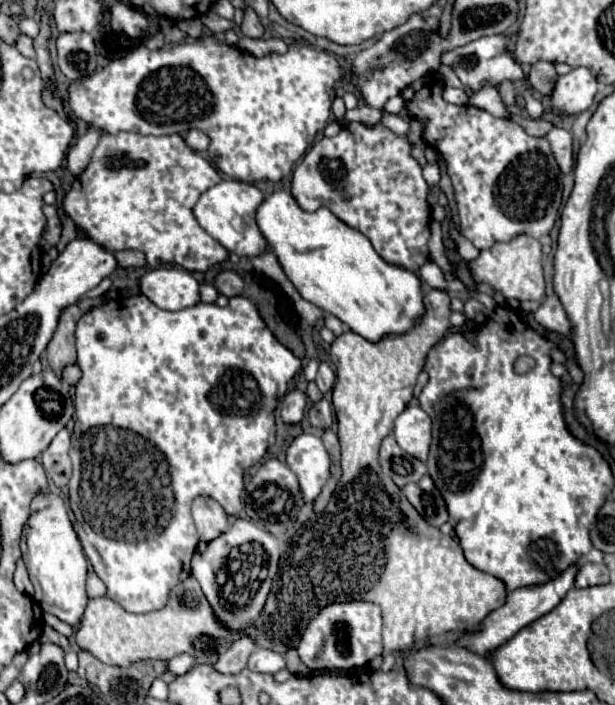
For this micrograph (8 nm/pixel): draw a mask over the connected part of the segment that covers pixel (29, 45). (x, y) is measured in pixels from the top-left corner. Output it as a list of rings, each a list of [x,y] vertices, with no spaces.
[[[19,35],[19,39],[17,39],[17,43],[15,43],[15,47],[17,47],[17,51],[21,53],[21,55],[25,55],[25,57],[35,57],[35,49],[33,49],[33,39],[31,37],[27,37],[27,35]]]

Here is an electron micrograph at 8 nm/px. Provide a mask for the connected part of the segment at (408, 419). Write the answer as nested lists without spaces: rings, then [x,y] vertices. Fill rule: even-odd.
[[[409,405],[395,419],[395,439],[403,451],[427,461],[431,443],[431,421],[429,415],[419,405]]]

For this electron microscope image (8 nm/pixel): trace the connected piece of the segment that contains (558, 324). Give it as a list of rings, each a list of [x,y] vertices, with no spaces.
[[[547,297],[541,303],[541,307],[533,313],[533,317],[541,327],[545,327],[549,331],[555,331],[555,333],[567,335],[567,337],[571,335],[573,325],[571,325],[571,321],[569,321],[569,317],[557,297]]]

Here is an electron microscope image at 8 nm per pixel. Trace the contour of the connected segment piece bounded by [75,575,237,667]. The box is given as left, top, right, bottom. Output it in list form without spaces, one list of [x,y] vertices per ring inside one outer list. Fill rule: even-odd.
[[[193,575],[171,589],[169,603],[163,609],[151,613],[129,613],[109,597],[89,599],[75,633],[75,641],[81,649],[89,651],[103,663],[117,667],[129,667],[139,659],[169,661],[181,653],[207,659],[211,653],[225,653],[235,639],[233,633],[225,633],[225,629],[217,625],[213,609],[209,609],[209,603]]]

